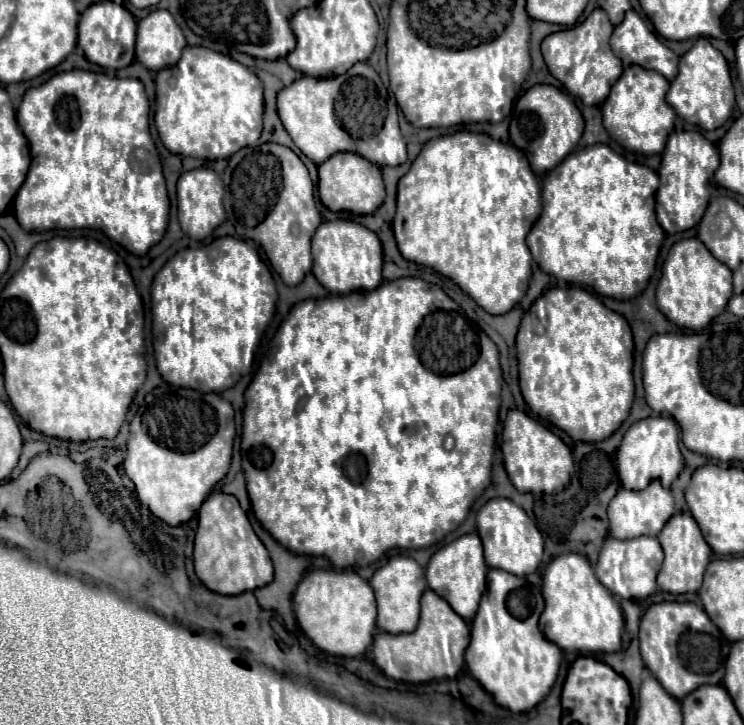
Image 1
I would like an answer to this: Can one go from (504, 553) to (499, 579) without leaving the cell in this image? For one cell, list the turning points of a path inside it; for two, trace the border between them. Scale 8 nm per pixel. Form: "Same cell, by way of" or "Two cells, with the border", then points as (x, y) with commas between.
Two cells, with the border (489, 569), (496, 568), (507, 570), (508, 572), (515, 574), (516, 576), (526, 578)

